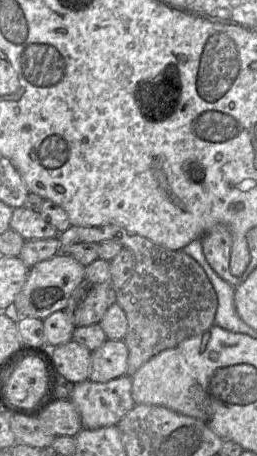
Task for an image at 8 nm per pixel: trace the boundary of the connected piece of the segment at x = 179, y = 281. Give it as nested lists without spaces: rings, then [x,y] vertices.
[[[71,225],[60,233],[60,253],[68,254],[68,249],[78,243],[116,241],[131,250],[135,258],[133,275],[129,281],[117,291],[117,301],[128,319],[128,329],[124,341],[128,347],[129,357],[126,375],[132,377],[137,370],[160,352],[174,348],[182,341],[208,330],[214,323],[218,305],[217,294],[203,268],[182,250],[169,250],[153,241],[130,233],[117,225],[80,227]]]

